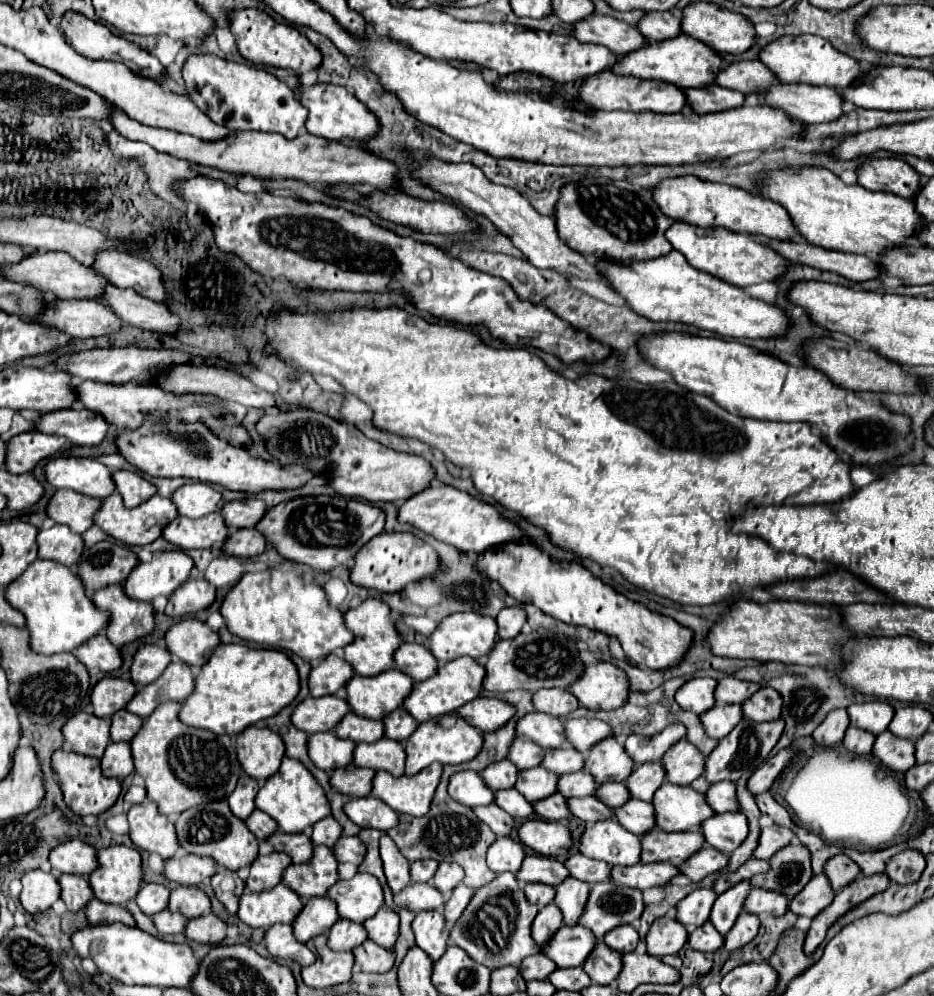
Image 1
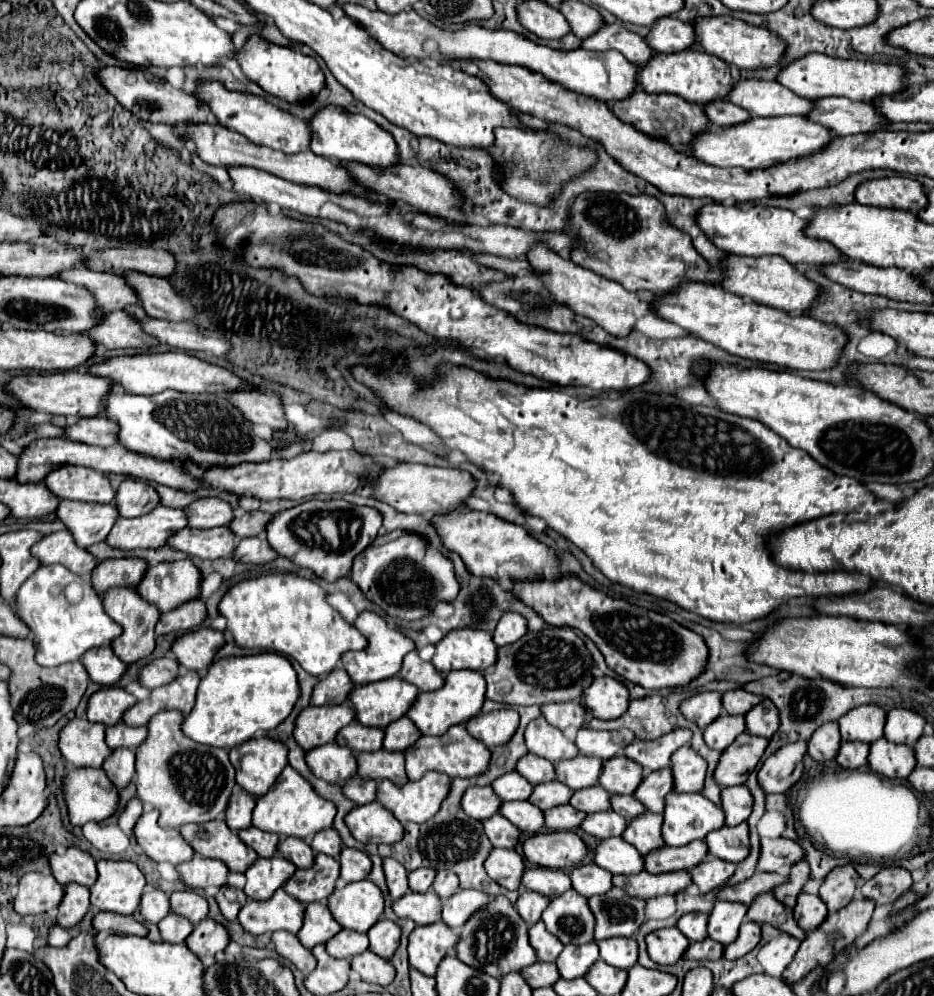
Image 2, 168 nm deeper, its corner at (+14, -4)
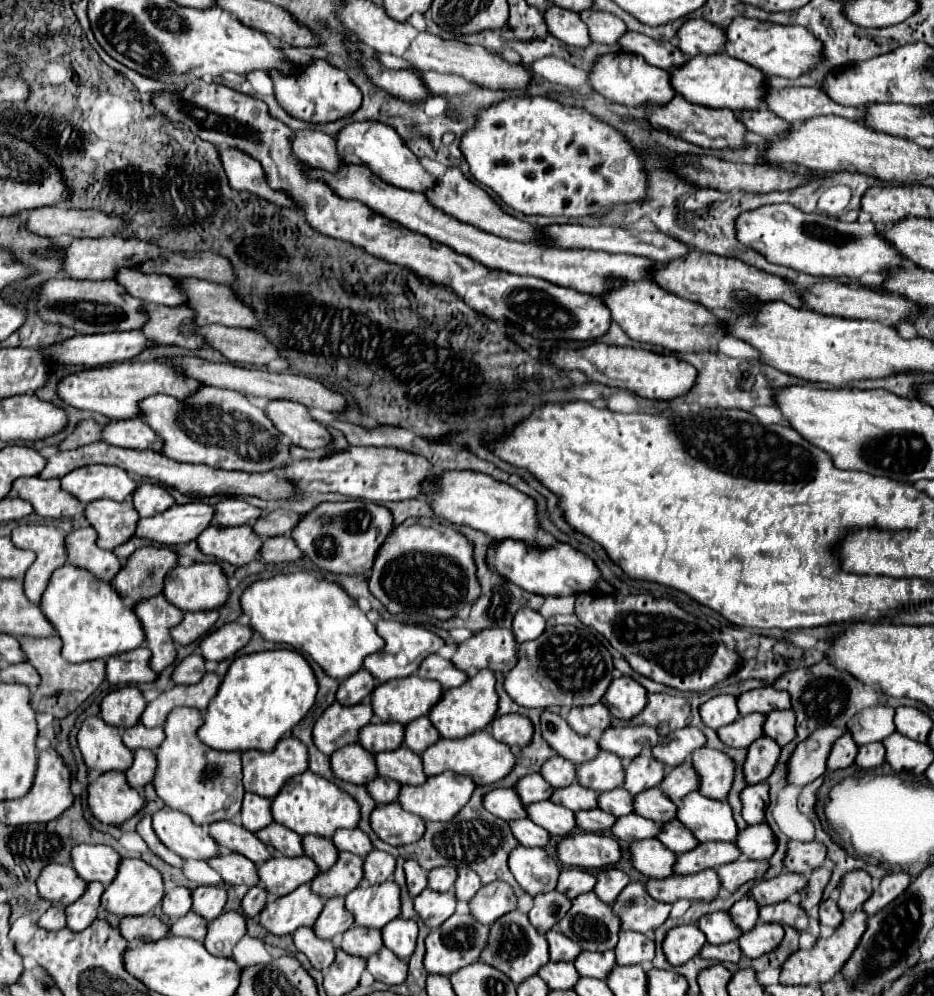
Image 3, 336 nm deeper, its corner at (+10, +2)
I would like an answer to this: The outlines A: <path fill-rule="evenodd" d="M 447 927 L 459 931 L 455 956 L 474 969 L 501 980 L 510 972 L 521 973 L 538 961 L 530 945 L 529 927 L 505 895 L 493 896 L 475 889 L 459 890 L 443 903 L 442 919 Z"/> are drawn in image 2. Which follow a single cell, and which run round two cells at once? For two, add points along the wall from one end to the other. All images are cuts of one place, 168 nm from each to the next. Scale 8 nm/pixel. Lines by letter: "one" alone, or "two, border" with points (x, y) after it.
A: two, border (492, 897), (461, 926), (459, 931)

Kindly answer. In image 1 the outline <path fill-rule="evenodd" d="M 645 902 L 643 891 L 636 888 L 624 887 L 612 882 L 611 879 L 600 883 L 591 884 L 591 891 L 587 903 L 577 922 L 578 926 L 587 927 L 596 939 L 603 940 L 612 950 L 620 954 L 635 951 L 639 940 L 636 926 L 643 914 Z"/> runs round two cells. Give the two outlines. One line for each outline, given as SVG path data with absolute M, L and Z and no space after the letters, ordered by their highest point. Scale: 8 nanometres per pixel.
M609 879L591 884L583 915L577 924L592 931L598 941L603 940L604 935L615 927L636 927L644 906L643 891L618 885Z
M631 925L615 927L615 930L608 931L603 937L603 943L606 943L608 947L620 954L635 951L634 948L638 940L637 928Z

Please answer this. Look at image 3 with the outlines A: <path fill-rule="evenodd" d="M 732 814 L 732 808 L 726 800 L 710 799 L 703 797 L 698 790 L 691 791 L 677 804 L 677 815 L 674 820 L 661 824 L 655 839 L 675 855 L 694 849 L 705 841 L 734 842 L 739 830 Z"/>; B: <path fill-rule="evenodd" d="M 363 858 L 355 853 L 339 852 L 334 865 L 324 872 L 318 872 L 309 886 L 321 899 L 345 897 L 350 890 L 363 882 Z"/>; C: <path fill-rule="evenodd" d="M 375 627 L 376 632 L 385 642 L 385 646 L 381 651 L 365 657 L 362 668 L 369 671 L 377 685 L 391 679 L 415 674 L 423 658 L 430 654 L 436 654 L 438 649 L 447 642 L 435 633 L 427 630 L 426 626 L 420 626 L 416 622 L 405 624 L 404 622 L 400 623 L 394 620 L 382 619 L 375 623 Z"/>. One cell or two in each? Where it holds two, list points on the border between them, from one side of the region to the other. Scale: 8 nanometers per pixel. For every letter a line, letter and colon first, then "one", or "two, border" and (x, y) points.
A: two, border (675, 817), (687, 830), (699, 842)
B: one
C: one

